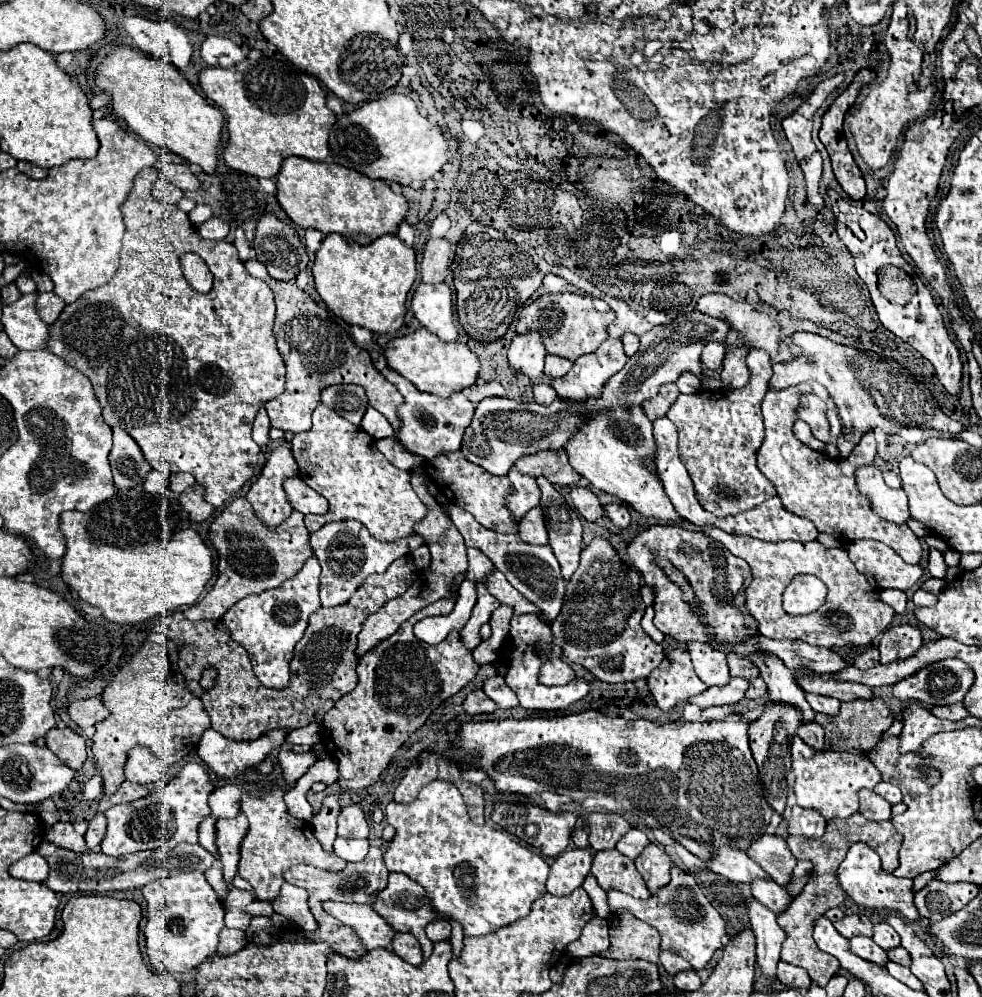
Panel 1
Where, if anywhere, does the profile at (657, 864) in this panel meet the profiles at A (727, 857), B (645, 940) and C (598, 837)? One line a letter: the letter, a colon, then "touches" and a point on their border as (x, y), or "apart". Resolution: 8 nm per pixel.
A: apart
B: apart
C: apart

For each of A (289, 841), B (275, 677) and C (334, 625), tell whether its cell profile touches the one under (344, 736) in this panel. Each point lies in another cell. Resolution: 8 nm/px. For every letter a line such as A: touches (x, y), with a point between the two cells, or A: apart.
A: touches (317, 839)
B: apart
C: touches (346, 692)

